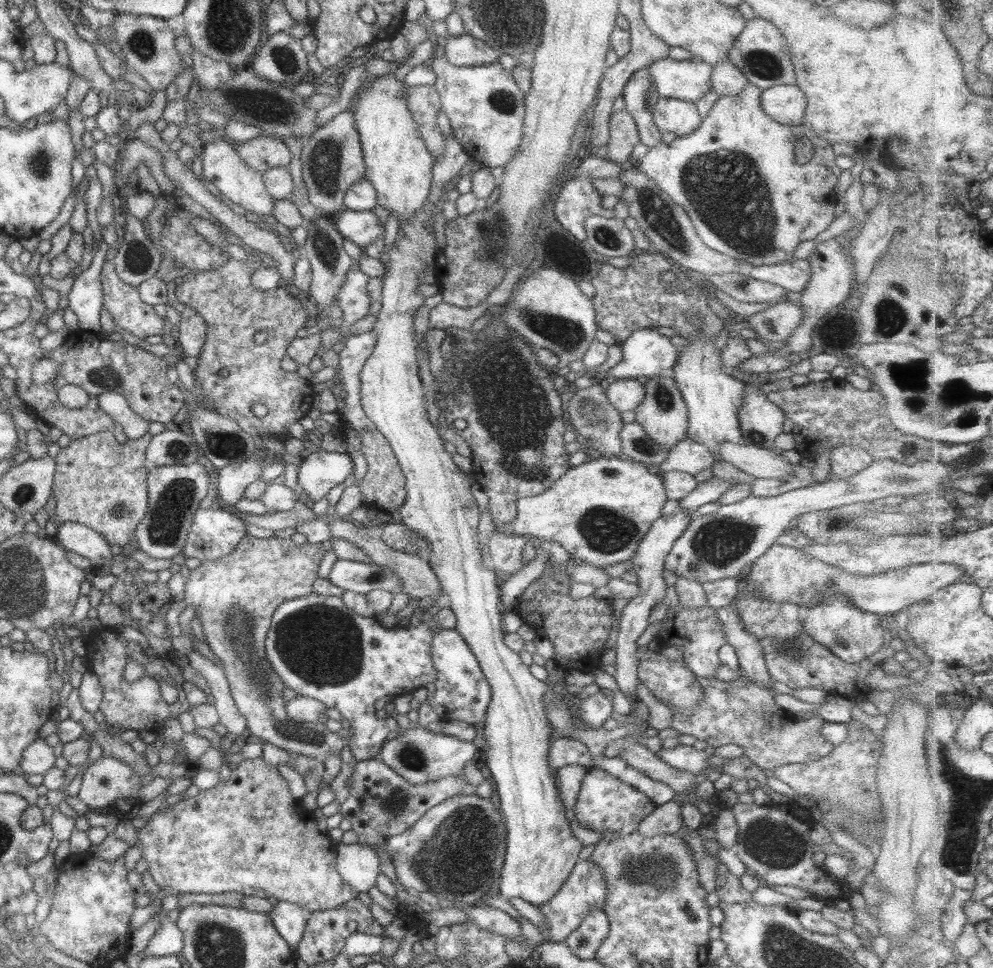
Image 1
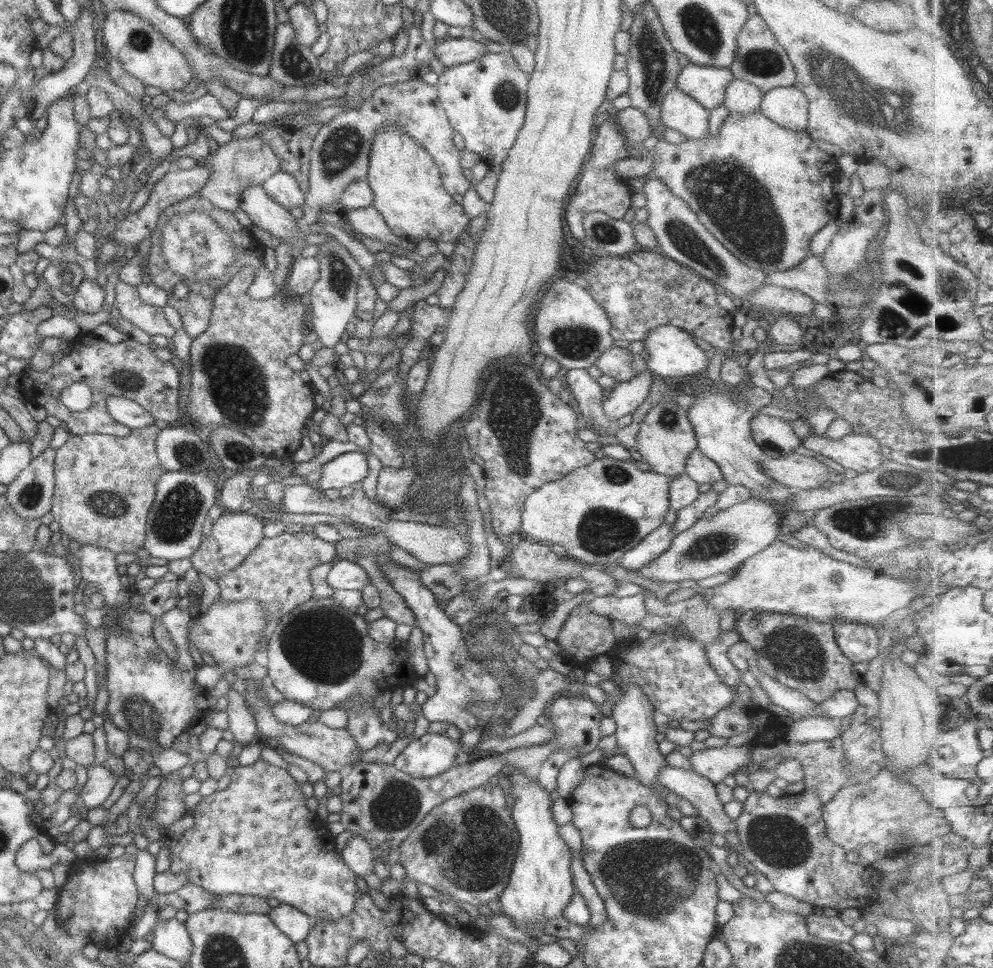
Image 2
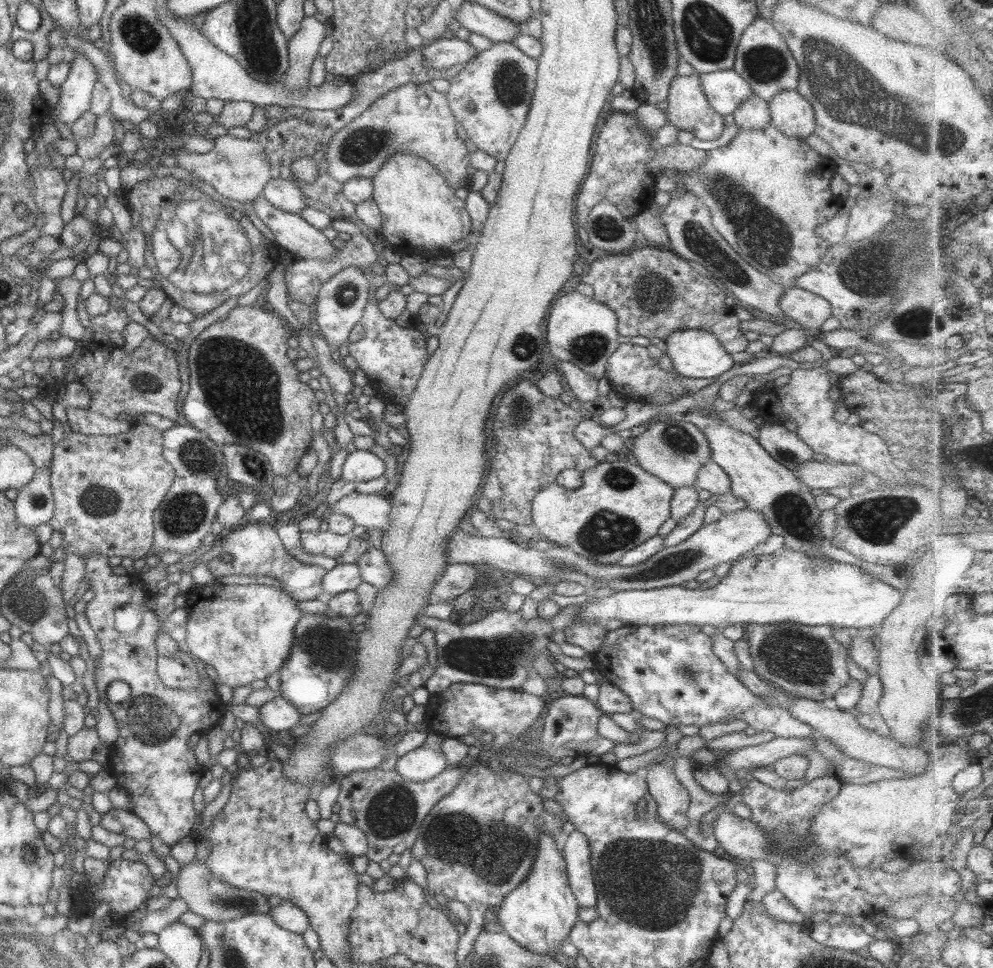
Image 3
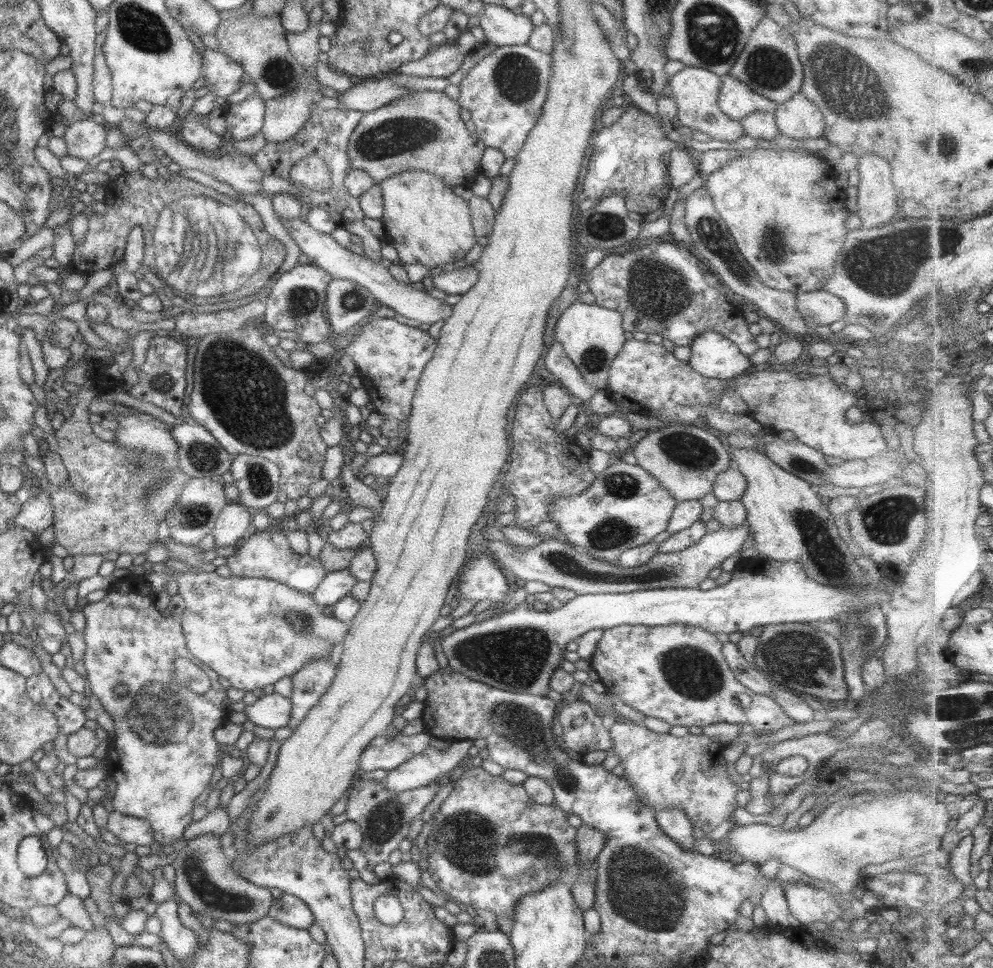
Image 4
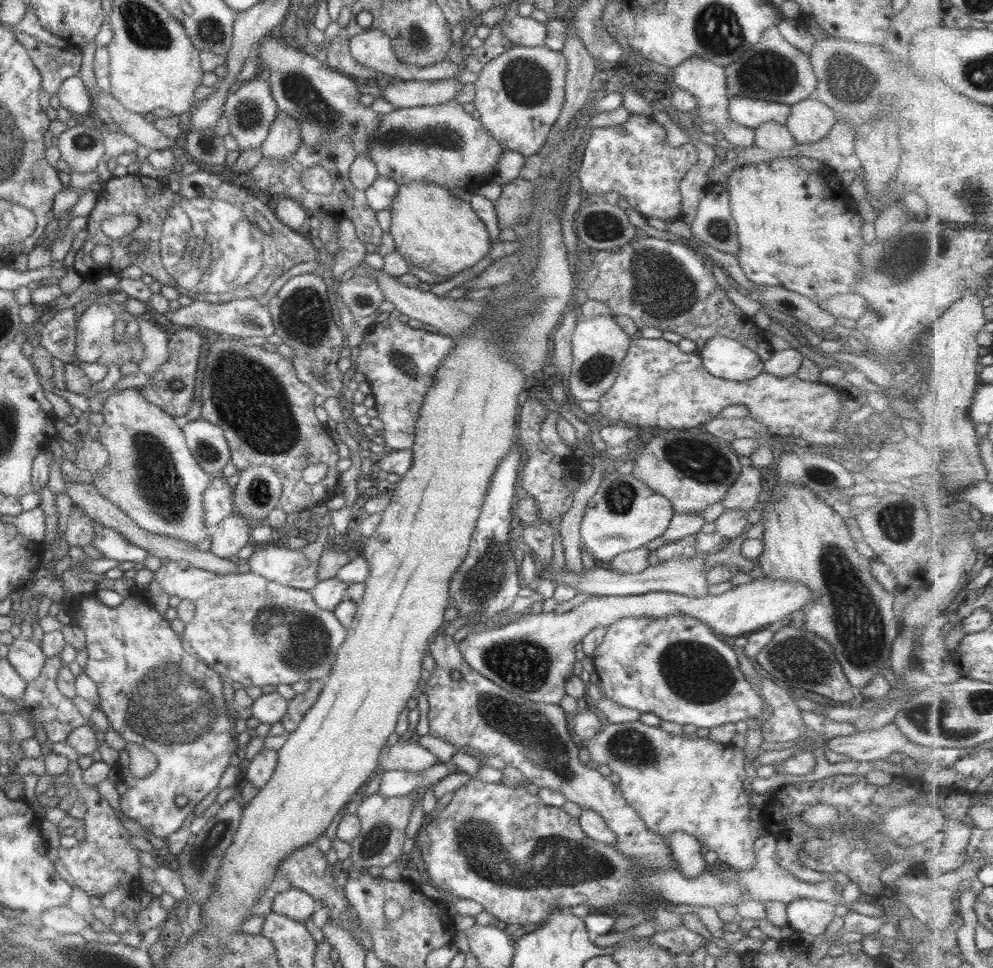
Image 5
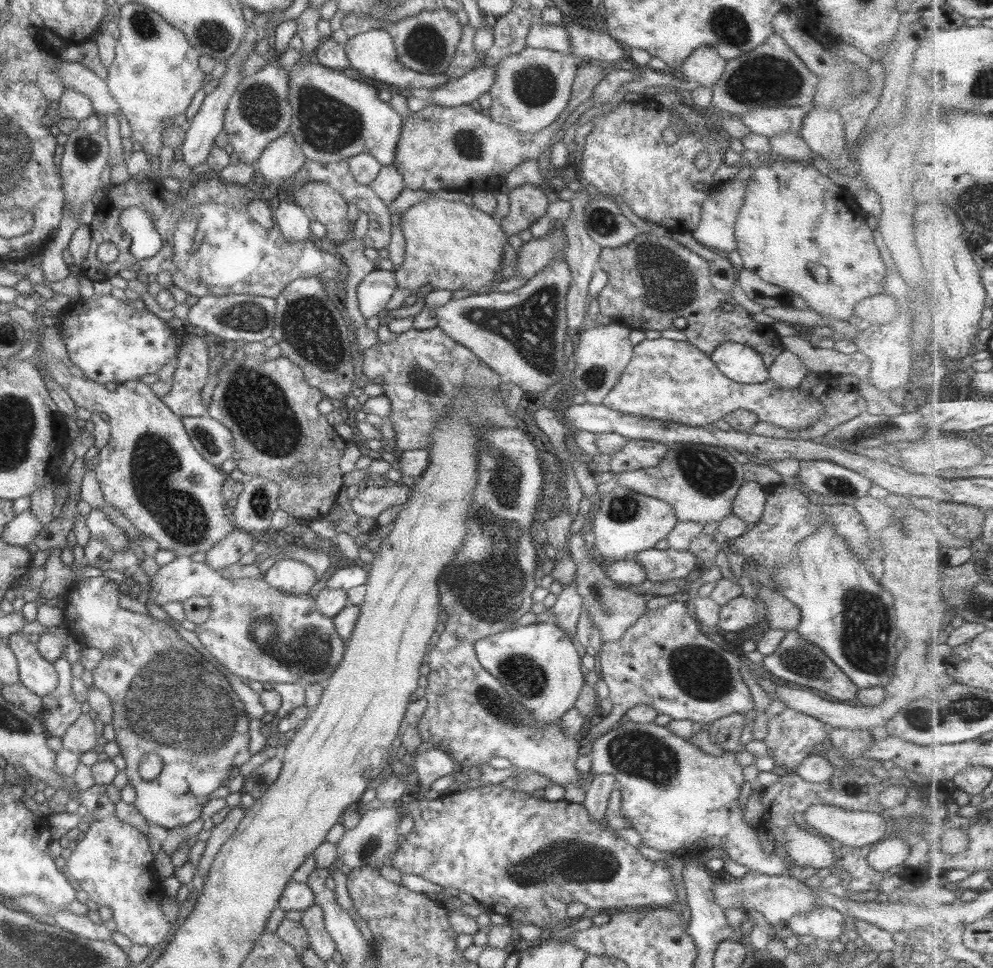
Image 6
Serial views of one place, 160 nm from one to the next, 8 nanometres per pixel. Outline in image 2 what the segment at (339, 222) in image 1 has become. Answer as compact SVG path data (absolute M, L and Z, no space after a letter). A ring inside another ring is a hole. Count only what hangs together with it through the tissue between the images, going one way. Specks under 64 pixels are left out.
M371 205L346 211L343 216L346 220L347 229L357 231L365 238L387 242L389 245L408 251L413 251L415 247L416 243L397 238L391 234L382 216Z

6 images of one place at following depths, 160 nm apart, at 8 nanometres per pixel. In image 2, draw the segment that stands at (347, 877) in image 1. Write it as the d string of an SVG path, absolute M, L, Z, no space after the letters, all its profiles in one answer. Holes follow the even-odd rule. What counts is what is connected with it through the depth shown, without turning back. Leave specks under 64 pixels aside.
M351 835L339 856L343 864L357 877L364 879L369 872L373 872L372 862L375 856L371 854L370 846L361 837Z

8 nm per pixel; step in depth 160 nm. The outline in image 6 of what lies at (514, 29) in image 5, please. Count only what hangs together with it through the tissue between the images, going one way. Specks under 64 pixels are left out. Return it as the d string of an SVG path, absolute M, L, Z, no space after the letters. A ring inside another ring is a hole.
M537 22L529 27L525 44L529 48L546 48L559 54L570 54L569 35L562 25Z

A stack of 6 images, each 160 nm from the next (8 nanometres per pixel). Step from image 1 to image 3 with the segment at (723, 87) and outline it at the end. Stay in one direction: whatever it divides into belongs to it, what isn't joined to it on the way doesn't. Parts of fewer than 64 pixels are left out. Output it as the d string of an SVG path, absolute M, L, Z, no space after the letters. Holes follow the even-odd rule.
M753 94L749 98L744 98L730 115L740 130L759 130L770 124L768 104Z

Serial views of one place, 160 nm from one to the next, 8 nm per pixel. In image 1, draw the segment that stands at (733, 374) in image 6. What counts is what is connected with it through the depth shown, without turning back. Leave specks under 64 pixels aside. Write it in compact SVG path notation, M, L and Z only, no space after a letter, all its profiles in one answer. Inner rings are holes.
M651 328L635 330L623 343L618 344L621 347L621 361L616 363L611 369L598 376L613 376L617 379L644 379L657 374L671 377L672 370L678 357L678 348L672 346L669 338L665 335L659 335L657 331Z

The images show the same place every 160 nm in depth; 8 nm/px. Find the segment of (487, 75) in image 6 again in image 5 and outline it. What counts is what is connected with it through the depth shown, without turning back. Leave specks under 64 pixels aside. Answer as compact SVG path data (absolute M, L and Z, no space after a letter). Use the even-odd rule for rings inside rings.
M457 79L440 81L397 81L381 87L381 98L395 108L435 106L454 100L464 84Z

